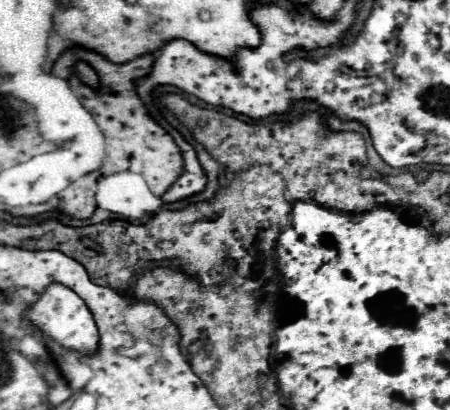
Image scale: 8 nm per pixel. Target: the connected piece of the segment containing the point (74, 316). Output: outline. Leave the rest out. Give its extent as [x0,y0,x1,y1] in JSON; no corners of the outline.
[26,285,98,355]

